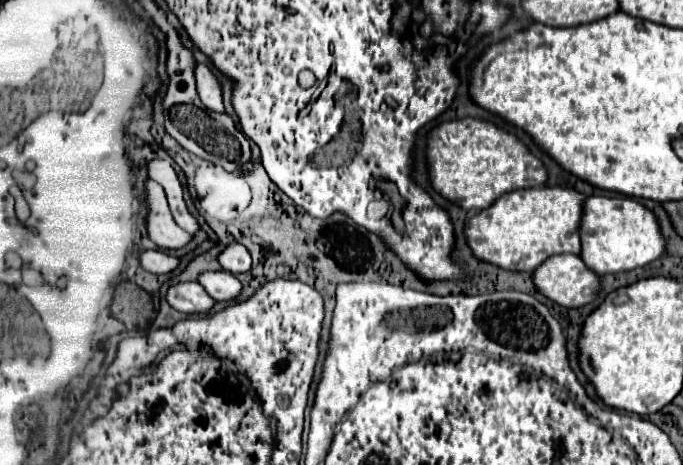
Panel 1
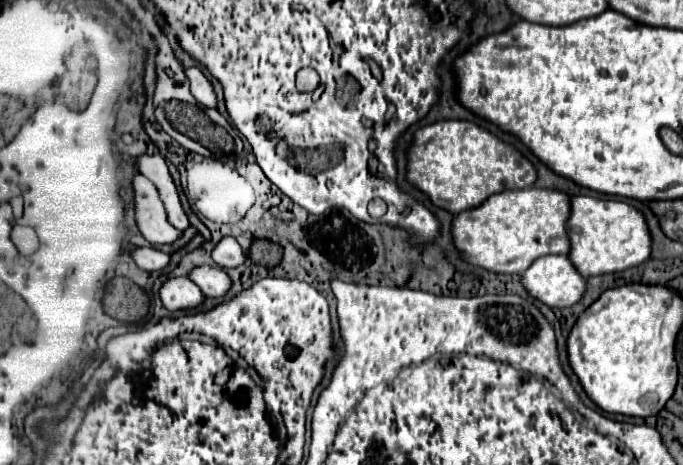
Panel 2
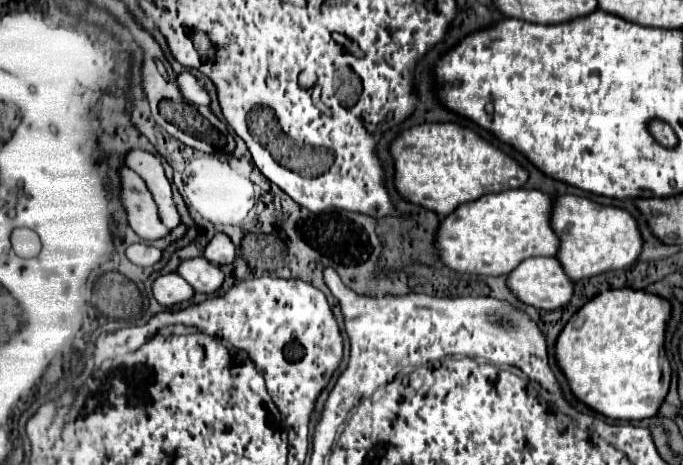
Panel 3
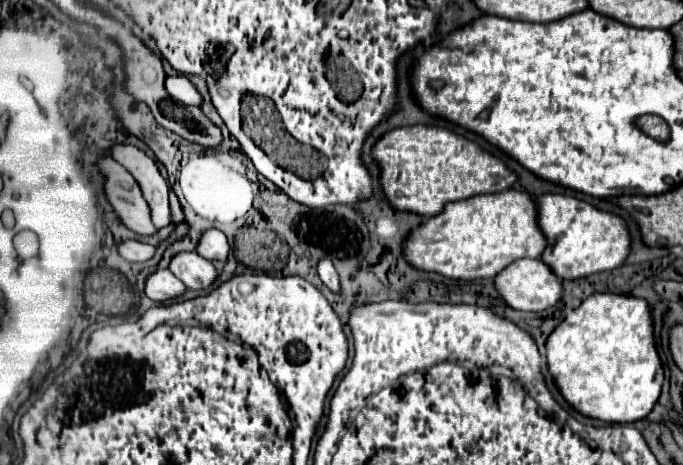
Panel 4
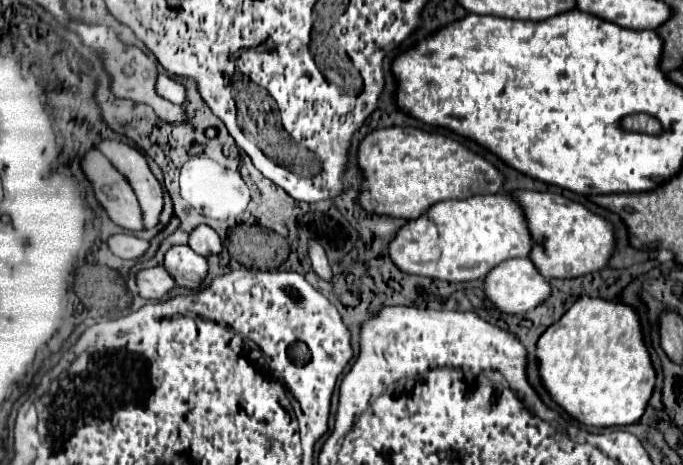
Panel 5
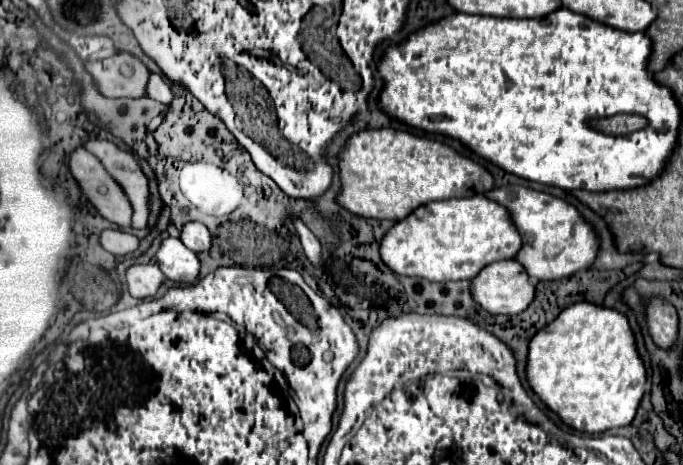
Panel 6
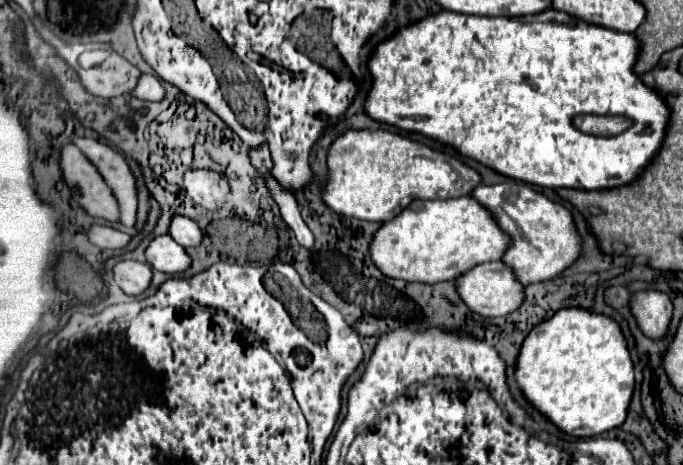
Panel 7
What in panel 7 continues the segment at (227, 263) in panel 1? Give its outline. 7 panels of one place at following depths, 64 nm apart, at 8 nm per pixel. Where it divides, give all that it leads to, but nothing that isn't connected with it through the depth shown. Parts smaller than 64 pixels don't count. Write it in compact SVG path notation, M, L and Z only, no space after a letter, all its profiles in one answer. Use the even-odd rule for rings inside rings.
M174 216L172 218L172 226L170 226L170 236L182 244L184 248L196 248L202 244L204 240L204 232L200 230L200 226L184 216Z

